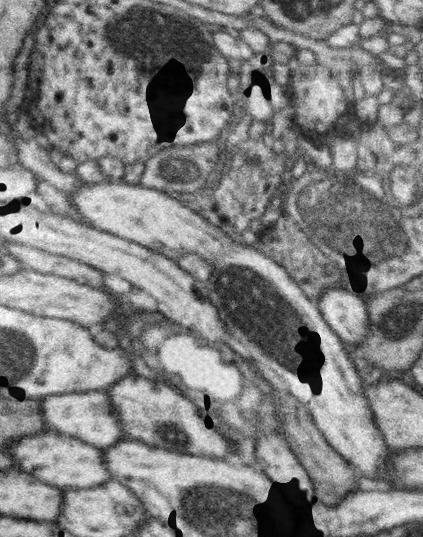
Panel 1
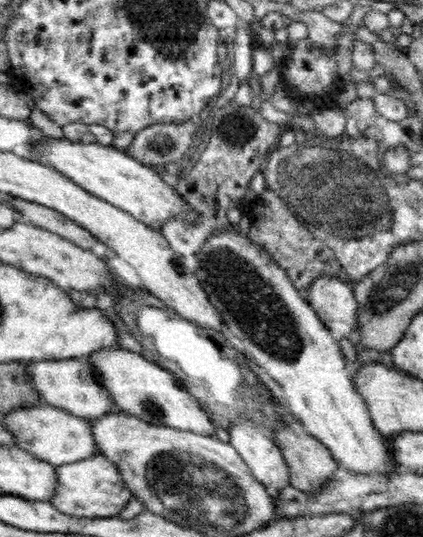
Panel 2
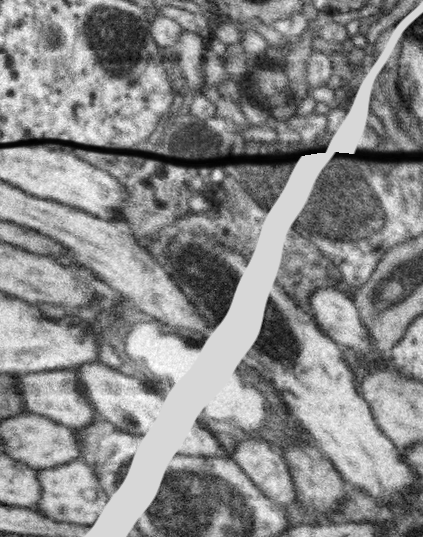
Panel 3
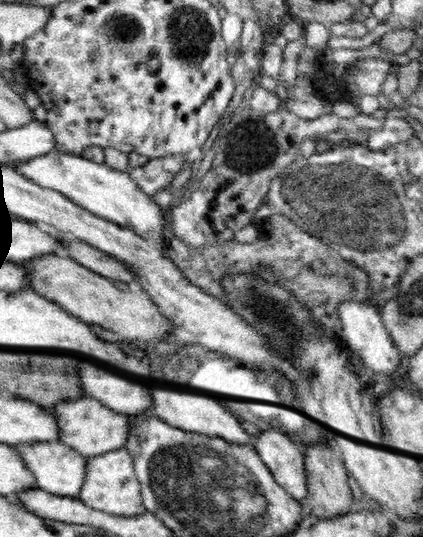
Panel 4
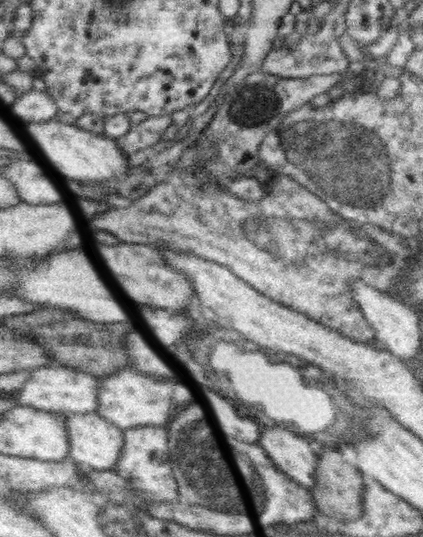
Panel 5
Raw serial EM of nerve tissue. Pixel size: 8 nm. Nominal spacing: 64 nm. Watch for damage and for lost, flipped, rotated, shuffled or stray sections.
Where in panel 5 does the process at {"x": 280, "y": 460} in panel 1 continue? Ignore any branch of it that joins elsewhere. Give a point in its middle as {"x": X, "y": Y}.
{"x": 293, "y": 454}

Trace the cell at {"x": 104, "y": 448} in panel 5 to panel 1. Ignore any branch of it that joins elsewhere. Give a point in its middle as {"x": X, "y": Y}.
{"x": 14, "y": 493}

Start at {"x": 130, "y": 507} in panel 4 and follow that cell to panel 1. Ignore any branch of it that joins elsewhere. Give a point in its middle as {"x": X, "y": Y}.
{"x": 104, "y": 514}

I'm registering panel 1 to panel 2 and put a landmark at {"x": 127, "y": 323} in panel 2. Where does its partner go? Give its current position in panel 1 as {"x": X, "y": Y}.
{"x": 153, "y": 357}

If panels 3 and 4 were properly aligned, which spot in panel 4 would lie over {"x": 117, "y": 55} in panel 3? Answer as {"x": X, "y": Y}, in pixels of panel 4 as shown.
{"x": 189, "y": 49}

